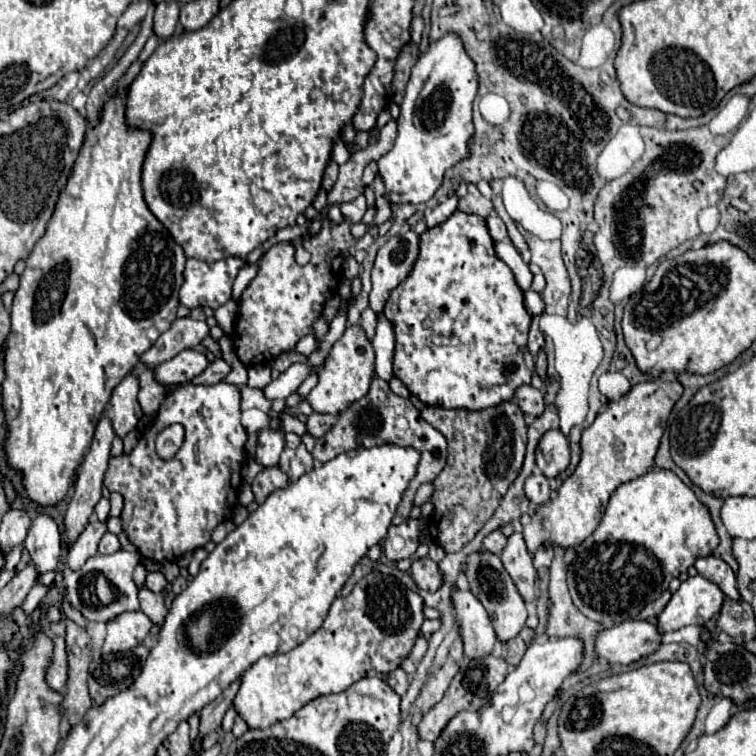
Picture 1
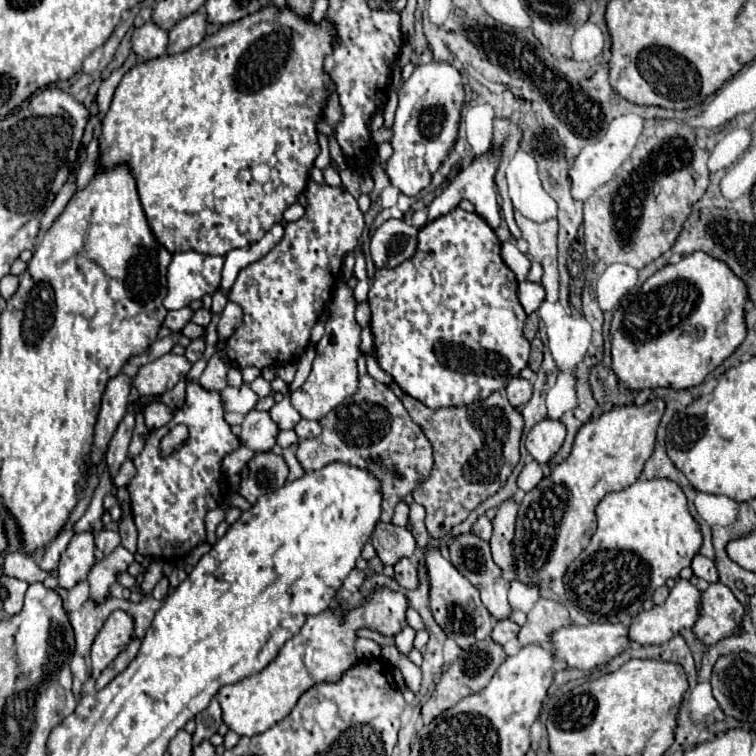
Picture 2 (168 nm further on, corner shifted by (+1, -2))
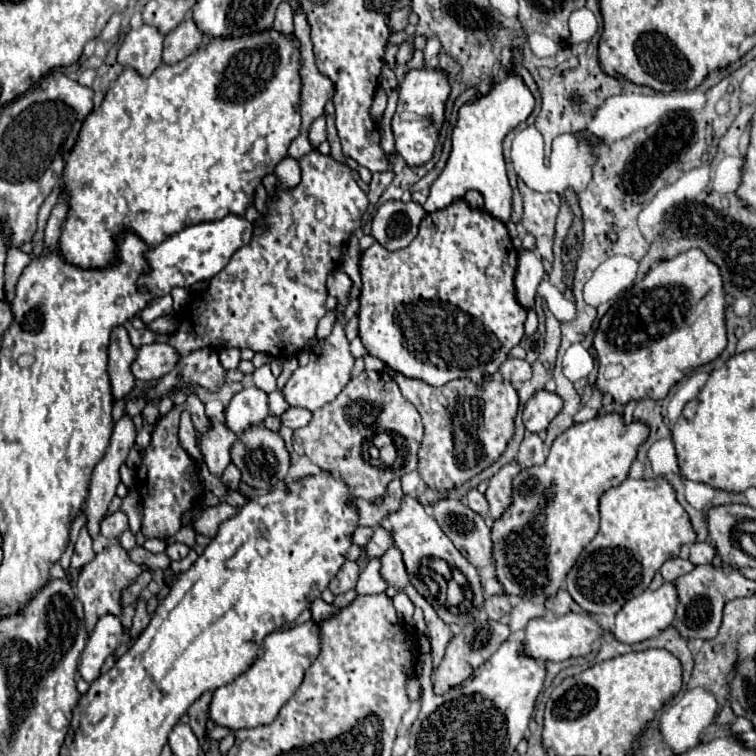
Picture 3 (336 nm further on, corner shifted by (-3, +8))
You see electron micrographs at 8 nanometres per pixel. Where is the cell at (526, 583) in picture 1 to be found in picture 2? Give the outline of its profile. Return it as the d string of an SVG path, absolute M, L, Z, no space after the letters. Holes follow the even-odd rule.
M510 498L502 502L496 510L496 516L492 520L492 538L490 538L490 548L494 562L504 568L506 576L516 574L516 562L512 556L512 538L514 538L514 524L516 524L516 512L518 504Z

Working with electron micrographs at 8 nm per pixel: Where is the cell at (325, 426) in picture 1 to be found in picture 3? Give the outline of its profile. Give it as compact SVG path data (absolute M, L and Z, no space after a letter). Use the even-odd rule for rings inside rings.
M290 408L288 412L284 412L284 414L280 416L282 426L288 426L288 428L292 428L292 430L302 428L302 426L308 426L310 420L312 420L312 412L304 410L304 408Z

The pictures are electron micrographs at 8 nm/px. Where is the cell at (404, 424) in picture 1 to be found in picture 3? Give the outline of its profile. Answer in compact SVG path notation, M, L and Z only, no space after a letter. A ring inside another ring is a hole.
M362 372L352 378L336 400L314 412L312 422L294 430L294 450L322 470L332 470L352 486L352 494L378 502L386 486L418 468L424 428L418 410L402 396L386 372Z

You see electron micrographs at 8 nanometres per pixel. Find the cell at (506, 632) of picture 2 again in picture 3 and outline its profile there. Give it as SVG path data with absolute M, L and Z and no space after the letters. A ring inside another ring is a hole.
M500 594L500 596L490 596L490 598L486 598L486 602L484 602L484 610L486 610L486 614L488 614L490 620L500 622L506 614L510 614L512 606L510 606L508 596Z

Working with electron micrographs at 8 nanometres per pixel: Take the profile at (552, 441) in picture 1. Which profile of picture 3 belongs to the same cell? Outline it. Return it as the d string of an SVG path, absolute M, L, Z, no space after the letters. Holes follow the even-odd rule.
M542 390L536 394L532 400L528 400L524 408L524 426L528 432L534 434L544 434L550 426L550 422L556 418L556 414L562 410L562 402L558 394Z

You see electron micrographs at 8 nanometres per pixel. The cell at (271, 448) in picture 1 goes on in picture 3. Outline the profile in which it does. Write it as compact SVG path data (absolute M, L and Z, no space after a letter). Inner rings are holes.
M246 386L226 406L226 424L232 432L242 434L250 426L262 426L268 414L268 394L256 386Z

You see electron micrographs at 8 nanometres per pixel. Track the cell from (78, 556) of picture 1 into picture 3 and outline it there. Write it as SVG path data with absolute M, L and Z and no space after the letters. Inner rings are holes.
M82 526L80 530L80 536L76 540L76 546L74 546L74 556L72 556L72 570L80 570L82 566L90 564L94 560L96 552L92 550L92 538L88 534L88 528Z

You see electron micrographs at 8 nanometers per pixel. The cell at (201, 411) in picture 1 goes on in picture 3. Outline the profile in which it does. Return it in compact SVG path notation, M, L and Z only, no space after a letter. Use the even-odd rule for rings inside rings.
M188 394L188 400L182 406L174 406L166 416L162 416L152 432L152 440L144 450L142 466L136 472L136 486L142 498L142 534L146 538L168 538L176 534L184 524L182 518L192 510L198 494L202 492L202 484L198 478L198 470L188 452L180 446L178 440L178 424L182 410L192 414L192 422L198 434L206 434L212 428L210 418L204 412L204 402L196 394Z

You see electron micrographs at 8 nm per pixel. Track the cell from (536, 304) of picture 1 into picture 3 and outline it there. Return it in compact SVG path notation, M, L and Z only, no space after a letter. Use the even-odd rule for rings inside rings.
M528 250L520 252L514 284L516 284L518 302L524 308L532 308L534 306L536 290L538 290L538 284L544 280L544 276L546 276L546 270L544 270L542 260L538 258L538 254L528 252Z

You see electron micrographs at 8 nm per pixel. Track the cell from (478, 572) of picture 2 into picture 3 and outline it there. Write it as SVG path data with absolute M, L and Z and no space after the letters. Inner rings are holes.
M456 498L440 500L432 506L434 518L442 532L454 542L458 552L476 568L494 566L492 558L492 534L484 518L472 512L464 502Z

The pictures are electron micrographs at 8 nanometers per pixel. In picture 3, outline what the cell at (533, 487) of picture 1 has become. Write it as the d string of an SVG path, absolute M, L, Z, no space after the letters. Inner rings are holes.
M528 434L524 442L520 444L516 462L522 468L532 468L532 466L542 466L544 460L546 460L546 448L544 448L542 438L538 434Z

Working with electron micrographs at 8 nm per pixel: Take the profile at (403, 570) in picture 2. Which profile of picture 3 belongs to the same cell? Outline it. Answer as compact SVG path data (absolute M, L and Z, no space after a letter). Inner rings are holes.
M390 548L384 556L382 556L382 576L384 580L396 588L404 588L410 578L408 578L408 572L406 572L406 566L404 566L404 560L402 560L402 554L398 548Z

